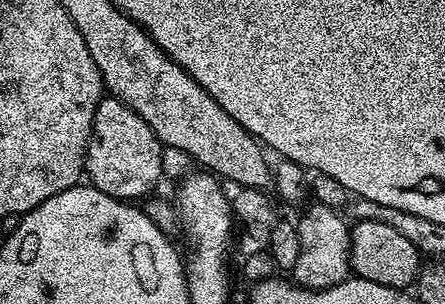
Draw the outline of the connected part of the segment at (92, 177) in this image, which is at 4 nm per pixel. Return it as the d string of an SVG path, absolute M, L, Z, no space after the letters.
M113 96L103 97L92 120L90 143L86 145L84 170L89 185L113 198L145 199L155 193L154 185L163 181L163 149L164 145L153 134L152 128L128 104Z

